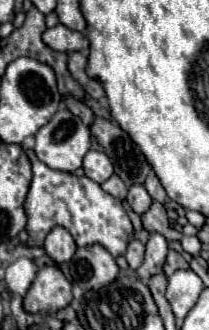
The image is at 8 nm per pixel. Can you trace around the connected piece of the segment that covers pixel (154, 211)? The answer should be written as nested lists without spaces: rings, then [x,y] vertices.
[[[153,201],[151,207],[141,215],[141,221],[143,221],[143,227],[145,227],[147,231],[157,231],[157,233],[165,235],[169,241],[175,241],[175,239],[181,237],[175,229],[169,227],[165,207],[163,207],[161,203],[157,203],[157,201]]]

